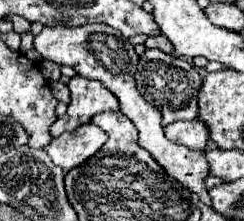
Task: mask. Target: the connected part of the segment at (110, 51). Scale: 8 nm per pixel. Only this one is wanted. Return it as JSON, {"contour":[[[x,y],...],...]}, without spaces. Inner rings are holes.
{"contour":[[[88,23],[82,27],[42,27],[42,31],[34,37],[34,49],[48,61],[54,61],[58,65],[70,65],[78,75],[88,79],[98,79],[104,83],[120,101],[120,111],[136,125],[138,129],[138,141],[140,145],[164,167],[164,171],[180,181],[186,189],[200,195],[202,203],[210,205],[208,191],[204,187],[204,179],[208,175],[208,163],[204,157],[204,151],[192,151],[184,145],[176,145],[164,137],[164,129],[158,121],[158,111],[144,101],[144,97],[138,93],[134,83],[134,73],[138,67],[138,55],[132,47],[132,43],[114,31],[114,27],[106,27],[102,23]]]}

